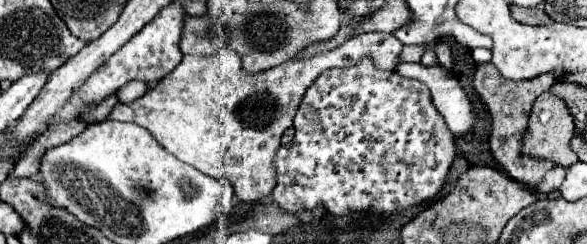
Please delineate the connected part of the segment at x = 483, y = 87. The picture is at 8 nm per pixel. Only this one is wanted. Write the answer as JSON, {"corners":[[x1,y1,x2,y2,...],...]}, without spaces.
{"corners":[[483,62,477,66,475,78,473,78,473,86,477,90,477,94,481,96,481,100,487,104,489,114,491,114,491,152,495,156,495,160,519,182,527,184,527,186,537,186,543,176,555,168,553,162,549,160,541,160,541,158,533,158,533,156,523,156,523,134,527,130,529,124,529,114,533,108,533,102,539,94,543,94,545,90,549,90,555,84,555,76,553,74,541,74,535,76,533,80,509,80,505,76,501,76,501,72,497,72,497,68,491,62]]}

